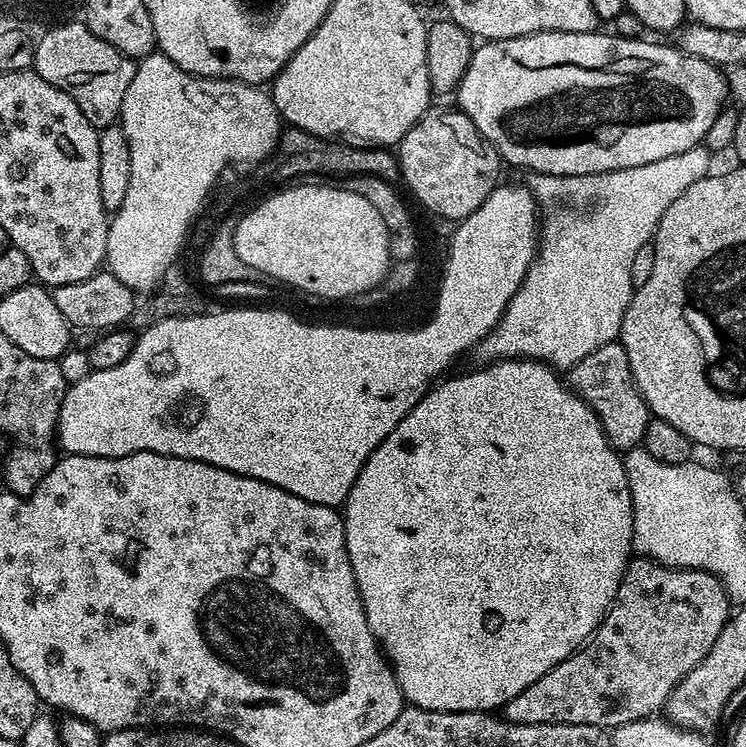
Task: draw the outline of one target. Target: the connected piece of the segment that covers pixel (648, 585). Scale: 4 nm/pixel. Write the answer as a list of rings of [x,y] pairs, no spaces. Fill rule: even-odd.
[[[633,558],[628,561],[624,577],[618,586],[615,604],[604,615],[604,621],[597,626],[592,639],[570,658],[566,658],[558,666],[554,666],[554,670],[542,674],[542,678],[538,678],[538,682],[526,686],[526,690],[522,690],[522,694],[510,698],[510,702],[506,702],[502,709],[503,719],[512,724],[589,724],[611,730],[635,720],[655,717],[667,704],[670,694],[678,686],[678,682],[682,682],[682,678],[686,678],[686,674],[690,674],[690,670],[694,670],[694,666],[698,666],[698,662],[702,662],[702,658],[706,658],[706,654],[714,646],[718,634],[722,634],[729,615],[730,601],[718,577],[711,576],[709,572],[699,572],[697,568],[667,568],[666,565],[657,564],[654,560]]]

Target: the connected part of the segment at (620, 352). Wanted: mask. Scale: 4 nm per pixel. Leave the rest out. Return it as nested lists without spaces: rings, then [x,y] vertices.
[[[619,341],[607,343],[594,350],[594,353],[586,355],[569,369],[568,376],[569,387],[594,409],[613,448],[625,452],[641,445],[652,415],[636,389],[629,359]]]

